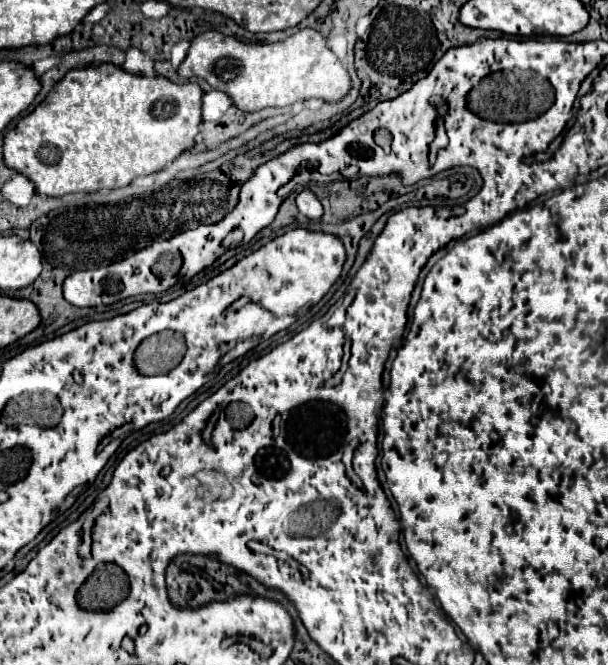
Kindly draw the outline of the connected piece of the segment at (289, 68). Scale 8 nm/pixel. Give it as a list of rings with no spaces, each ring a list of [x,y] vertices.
[[[302,29],[280,43],[242,43],[234,37],[228,37],[220,31],[204,31],[198,37],[192,39],[190,51],[182,65],[178,67],[180,77],[202,77],[208,81],[212,89],[224,91],[234,99],[234,105],[242,111],[260,111],[264,107],[288,107],[300,99],[324,99],[324,101],[340,101],[350,89],[352,81],[344,67],[344,63],[336,57],[336,53],[326,45],[326,39],[322,33],[314,29]]]

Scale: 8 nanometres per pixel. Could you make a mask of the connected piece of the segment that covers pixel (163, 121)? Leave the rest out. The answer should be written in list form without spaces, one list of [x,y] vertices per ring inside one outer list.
[[[100,63],[100,65],[90,65],[90,67],[80,67],[80,69],[72,69],[66,73],[66,77],[48,93],[48,97],[26,117],[22,117],[16,127],[12,131],[6,133],[4,137],[4,163],[18,171],[24,173],[26,177],[30,177],[30,181],[34,181],[34,185],[38,187],[40,195],[46,197],[62,197],[68,193],[82,193],[82,191],[98,191],[98,189],[118,189],[118,187],[126,187],[134,177],[140,175],[150,175],[156,173],[160,169],[164,169],[168,163],[172,163],[180,153],[188,151],[194,147],[194,137],[198,133],[198,127],[202,123],[202,87],[198,83],[172,83],[162,75],[156,77],[144,77],[144,75],[130,75],[128,71],[124,71],[122,67],[116,67],[112,63]]]

